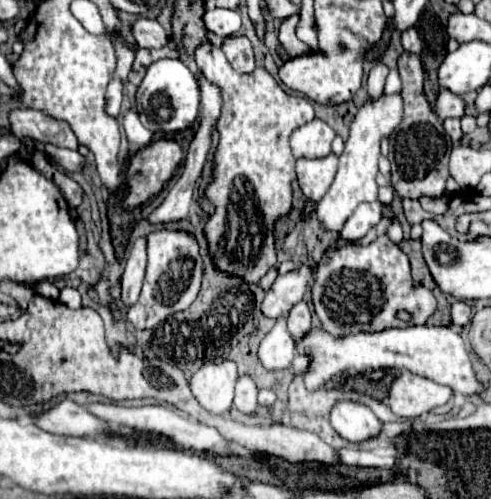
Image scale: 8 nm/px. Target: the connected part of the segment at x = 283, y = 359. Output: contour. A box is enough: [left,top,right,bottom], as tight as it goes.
[259,317,295,371]

